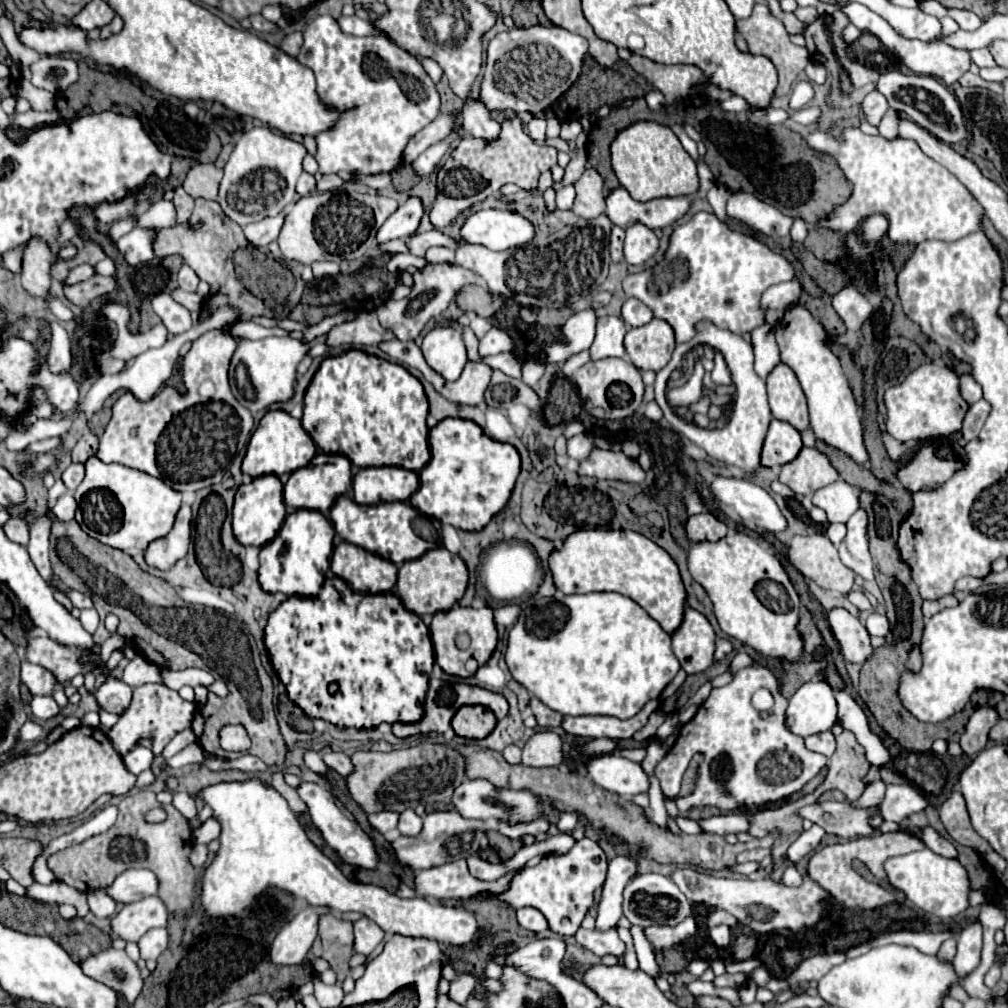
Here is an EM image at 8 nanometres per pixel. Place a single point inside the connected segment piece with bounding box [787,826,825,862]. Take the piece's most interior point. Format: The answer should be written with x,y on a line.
807,842

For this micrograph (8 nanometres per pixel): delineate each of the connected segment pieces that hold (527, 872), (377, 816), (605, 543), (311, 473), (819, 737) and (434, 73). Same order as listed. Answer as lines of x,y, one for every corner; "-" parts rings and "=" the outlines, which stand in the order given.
583,838
575,842
575,846
567,854
547,854
541,858
541,862
533,868
521,870
517,878
513,878
513,886
509,888
509,894
503,894
501,900
511,904
513,908
521,907
537,908
549,922
549,930
561,936
573,936
583,916
593,904
593,894
607,876
607,858
601,846
591,840
=
375,812
375,814
369,814
371,826
377,828
381,834
393,830
397,826
397,818
399,818
397,812
=
579,530
563,542
563,550
549,556
549,568
557,590
565,594
617,592
637,602
659,626
673,634
683,622
687,590
671,556
633,530
=
317,454
305,468
299,468
289,476
289,482
285,484
283,490
283,498
291,510
307,508
329,514
335,500
351,490
351,482
353,482
353,472
349,458
337,454
=
827,730
827,732
819,732
819,734
813,734
813,736
807,736
807,738
805,738
805,746
807,746
809,750
813,750
813,752
831,756
831,754
835,752
833,732
=
417,56
417,60
419,60
421,66
425,68
425,72
433,78
433,82
439,82
439,78
441,78
441,74
443,74
441,66
439,66
433,58
425,58
425,56

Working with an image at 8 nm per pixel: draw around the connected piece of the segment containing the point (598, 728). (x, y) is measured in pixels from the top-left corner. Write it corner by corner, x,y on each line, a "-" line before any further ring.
653,700
643,706
641,714
619,720
613,716
565,716
563,730
577,738
611,738
611,740
629,740
637,730
641,730
649,716
659,708
659,702

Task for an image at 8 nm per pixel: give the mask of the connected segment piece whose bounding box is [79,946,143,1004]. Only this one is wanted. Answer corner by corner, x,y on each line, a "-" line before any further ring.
111,946
107,950
87,956
79,962
79,966
89,978
107,984
117,994
125,994
125,1000
129,1004
139,996
143,988
139,966
127,956
125,950
117,950

